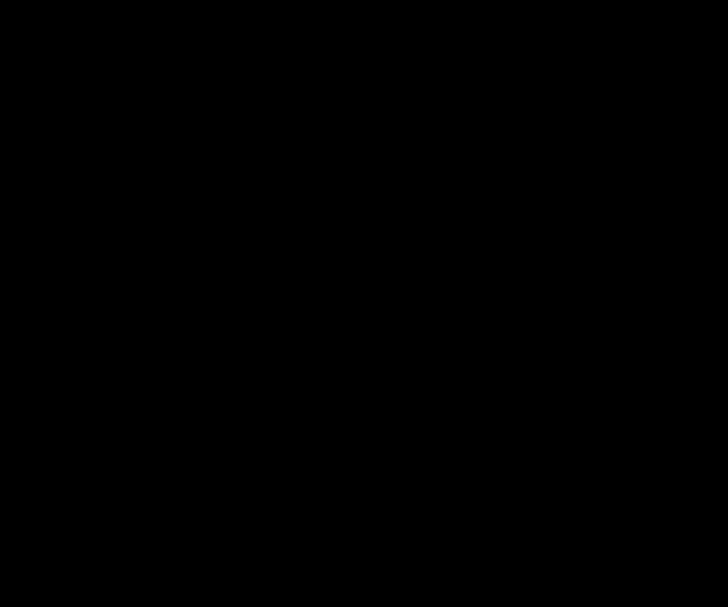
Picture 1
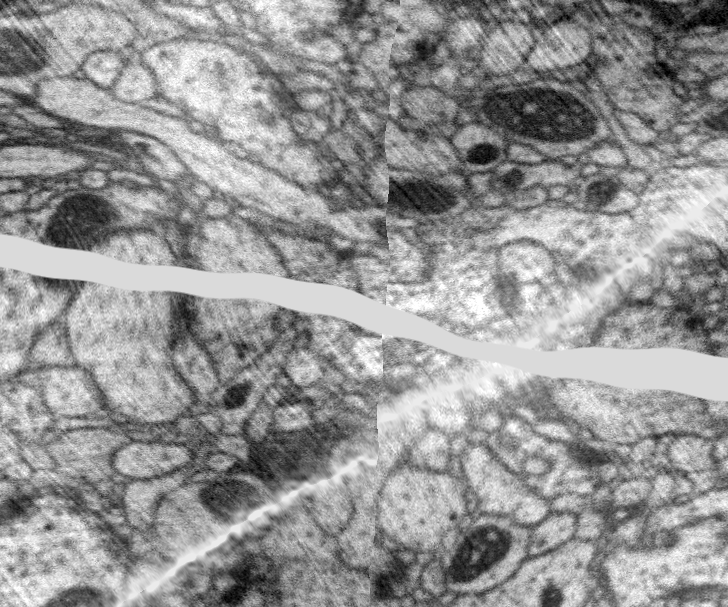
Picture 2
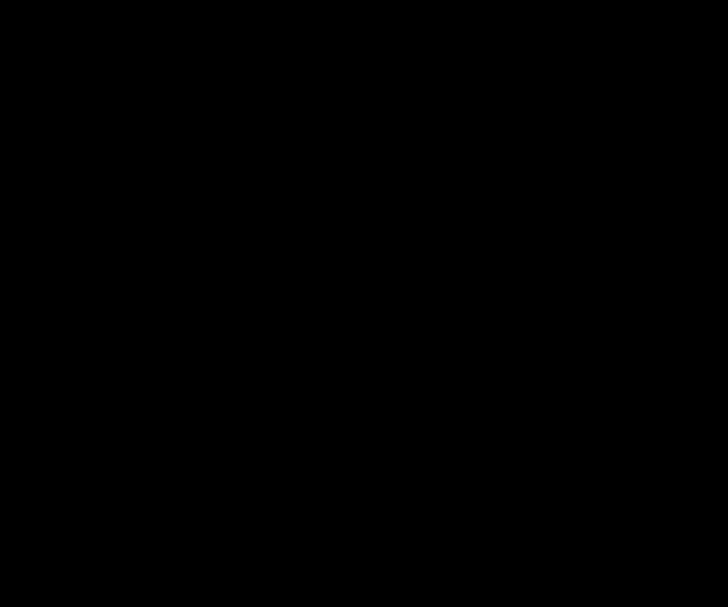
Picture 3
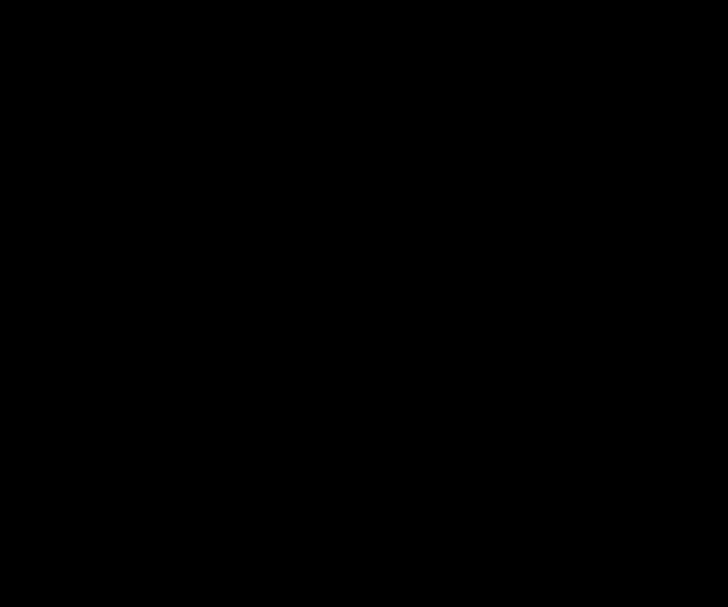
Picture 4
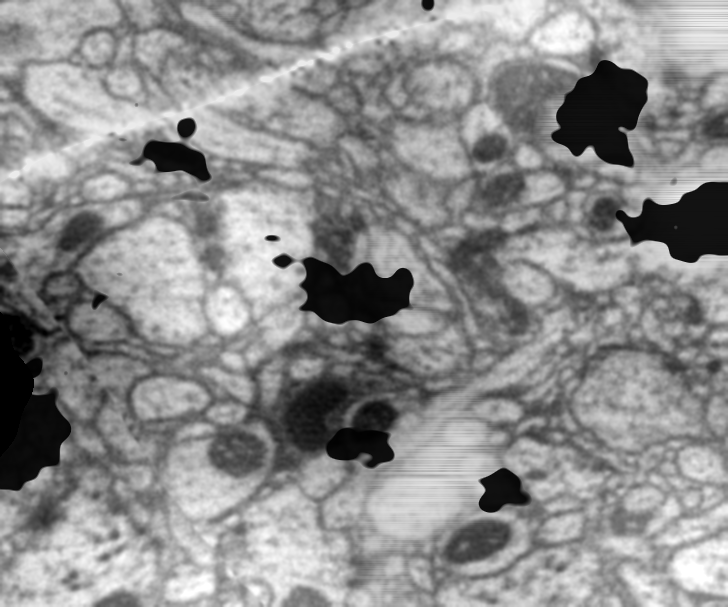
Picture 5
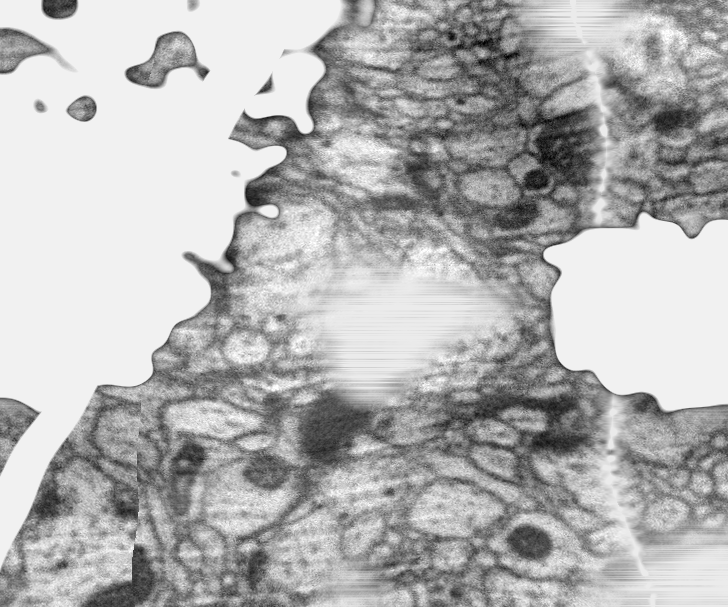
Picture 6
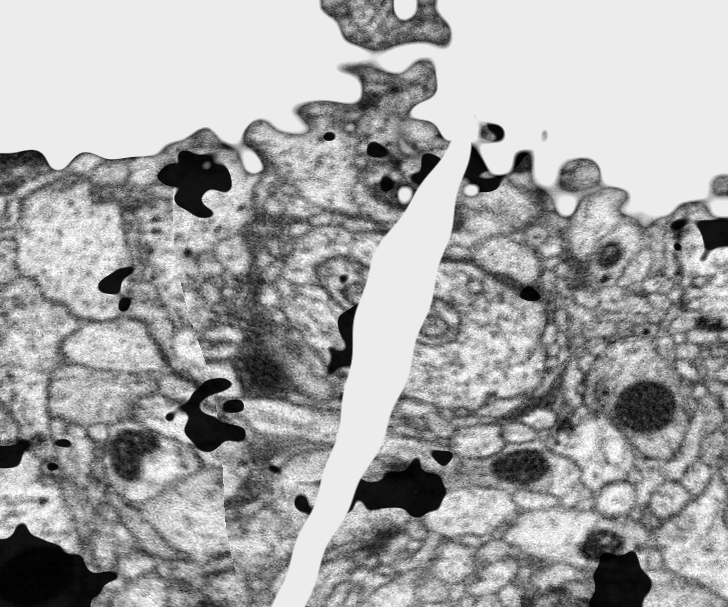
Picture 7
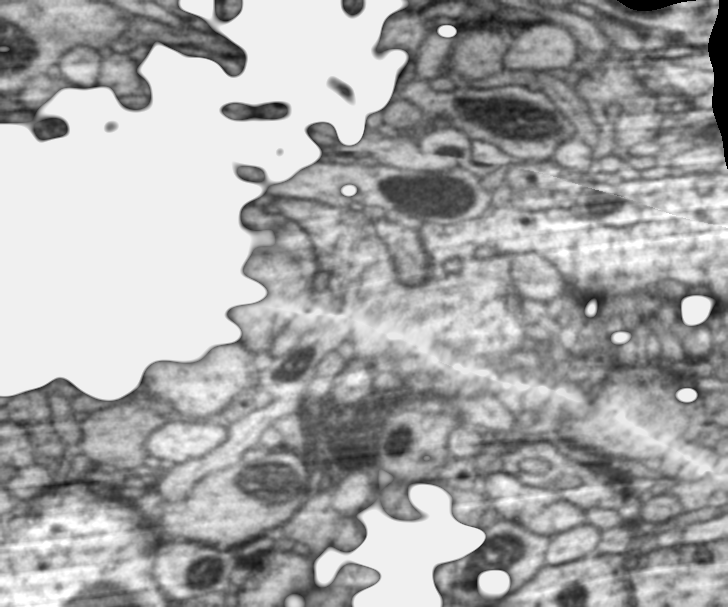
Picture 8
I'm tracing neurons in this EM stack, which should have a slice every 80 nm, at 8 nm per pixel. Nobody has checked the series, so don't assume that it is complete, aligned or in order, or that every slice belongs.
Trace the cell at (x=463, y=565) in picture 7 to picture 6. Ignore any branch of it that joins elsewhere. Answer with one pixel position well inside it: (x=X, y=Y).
(x=452, y=555)

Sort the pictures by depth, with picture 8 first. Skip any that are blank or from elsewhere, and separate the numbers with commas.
8, 2, 5, 6, 7

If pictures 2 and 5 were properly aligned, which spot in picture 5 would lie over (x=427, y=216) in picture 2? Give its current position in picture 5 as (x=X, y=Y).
(x=426, y=227)

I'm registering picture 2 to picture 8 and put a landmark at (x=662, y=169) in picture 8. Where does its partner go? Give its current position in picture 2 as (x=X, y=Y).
(x=696, y=157)

